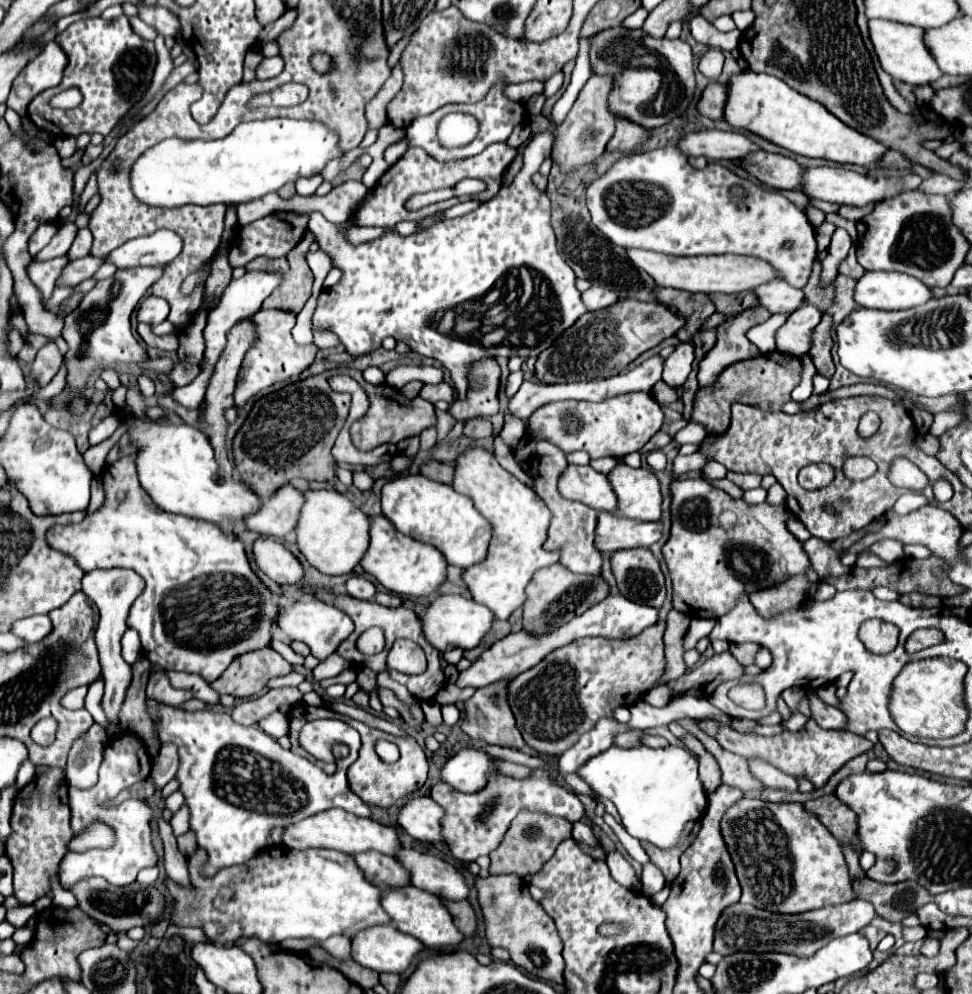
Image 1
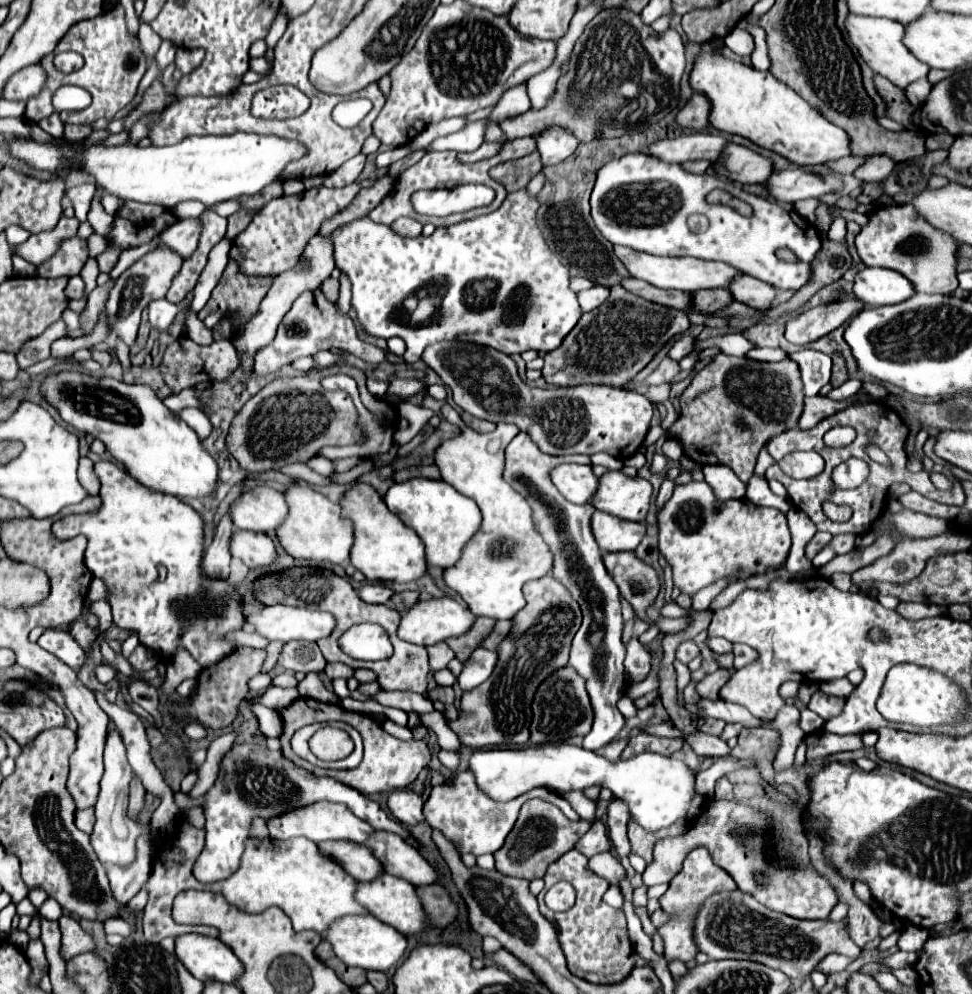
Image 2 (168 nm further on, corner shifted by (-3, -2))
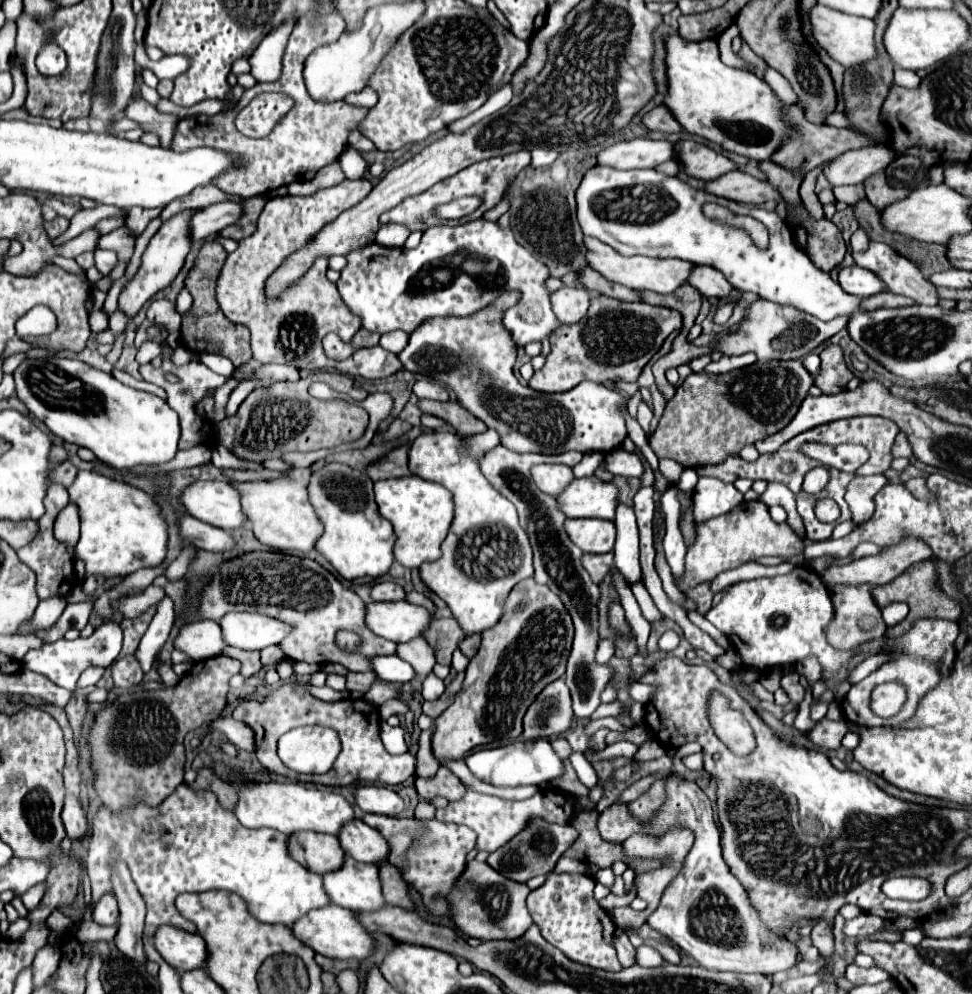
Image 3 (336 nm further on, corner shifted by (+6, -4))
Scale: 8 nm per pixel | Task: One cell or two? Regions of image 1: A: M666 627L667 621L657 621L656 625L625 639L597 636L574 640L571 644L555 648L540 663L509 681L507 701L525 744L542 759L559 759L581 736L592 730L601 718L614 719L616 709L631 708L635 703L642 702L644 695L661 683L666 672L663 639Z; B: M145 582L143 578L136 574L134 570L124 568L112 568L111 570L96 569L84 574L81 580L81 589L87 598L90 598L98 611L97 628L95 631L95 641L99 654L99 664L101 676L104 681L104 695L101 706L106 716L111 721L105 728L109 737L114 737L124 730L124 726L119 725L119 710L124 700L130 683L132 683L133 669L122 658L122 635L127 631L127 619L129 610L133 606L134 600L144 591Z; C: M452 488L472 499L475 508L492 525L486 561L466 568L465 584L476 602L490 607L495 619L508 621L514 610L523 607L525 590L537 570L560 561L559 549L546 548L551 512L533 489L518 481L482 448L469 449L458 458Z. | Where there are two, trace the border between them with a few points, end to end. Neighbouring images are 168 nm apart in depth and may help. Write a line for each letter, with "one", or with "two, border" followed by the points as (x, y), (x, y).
A: one
B: one
C: one

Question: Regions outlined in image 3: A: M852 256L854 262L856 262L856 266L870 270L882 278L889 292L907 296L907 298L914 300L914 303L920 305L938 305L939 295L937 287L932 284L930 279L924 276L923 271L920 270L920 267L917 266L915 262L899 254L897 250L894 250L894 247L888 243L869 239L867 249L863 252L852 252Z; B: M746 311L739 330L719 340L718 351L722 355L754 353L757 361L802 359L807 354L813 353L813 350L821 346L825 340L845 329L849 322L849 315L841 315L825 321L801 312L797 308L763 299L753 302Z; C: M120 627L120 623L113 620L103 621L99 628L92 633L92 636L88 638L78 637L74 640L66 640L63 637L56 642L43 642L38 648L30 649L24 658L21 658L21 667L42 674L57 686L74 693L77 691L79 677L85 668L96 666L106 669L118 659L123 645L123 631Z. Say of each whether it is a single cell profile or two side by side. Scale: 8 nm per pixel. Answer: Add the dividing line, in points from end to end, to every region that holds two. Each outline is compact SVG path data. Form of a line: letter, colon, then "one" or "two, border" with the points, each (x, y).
A: one
B: one
C: one

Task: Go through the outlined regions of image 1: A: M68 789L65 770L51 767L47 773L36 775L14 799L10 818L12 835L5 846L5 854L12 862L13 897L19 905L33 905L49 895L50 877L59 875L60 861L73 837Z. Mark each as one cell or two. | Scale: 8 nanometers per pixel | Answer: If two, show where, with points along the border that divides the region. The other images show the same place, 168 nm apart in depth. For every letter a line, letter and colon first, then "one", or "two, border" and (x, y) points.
A: one

